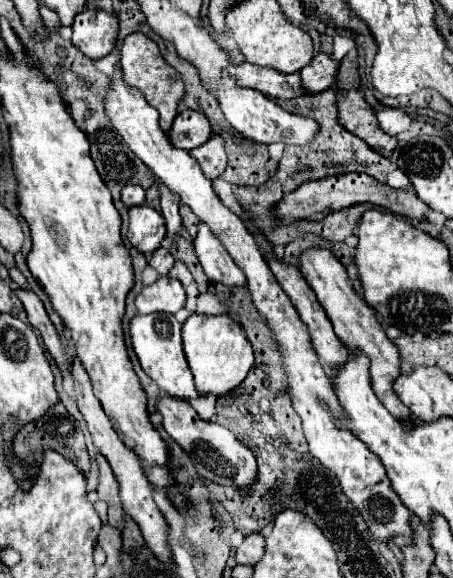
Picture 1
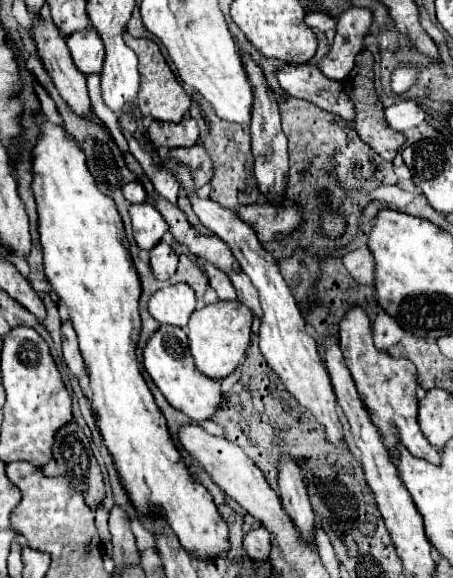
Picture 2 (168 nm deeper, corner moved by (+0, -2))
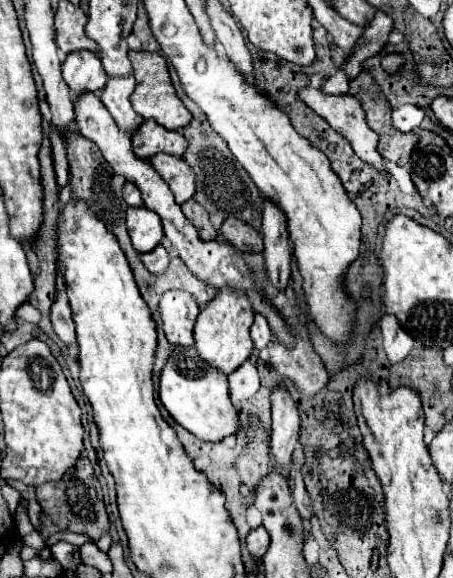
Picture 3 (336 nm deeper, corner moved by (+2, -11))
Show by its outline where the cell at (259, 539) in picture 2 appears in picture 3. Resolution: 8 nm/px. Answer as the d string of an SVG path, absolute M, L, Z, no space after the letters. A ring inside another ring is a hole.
M258 527L258 529L250 531L248 537L246 537L246 547L248 547L248 551L254 559L264 557L264 553L268 551L268 545L270 545L270 535L264 527Z

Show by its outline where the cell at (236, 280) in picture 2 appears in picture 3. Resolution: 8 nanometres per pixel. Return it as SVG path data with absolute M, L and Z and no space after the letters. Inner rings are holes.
M260 313L254 315L254 325L250 329L250 335L252 335L252 341L254 341L256 349L264 349L272 339L272 329L270 329L268 321Z

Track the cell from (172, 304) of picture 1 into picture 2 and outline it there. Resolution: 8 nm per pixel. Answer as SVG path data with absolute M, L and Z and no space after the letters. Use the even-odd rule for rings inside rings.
M172 284L158 290L148 302L150 314L160 324L172 324L184 328L190 314L196 310L196 296L188 284Z

